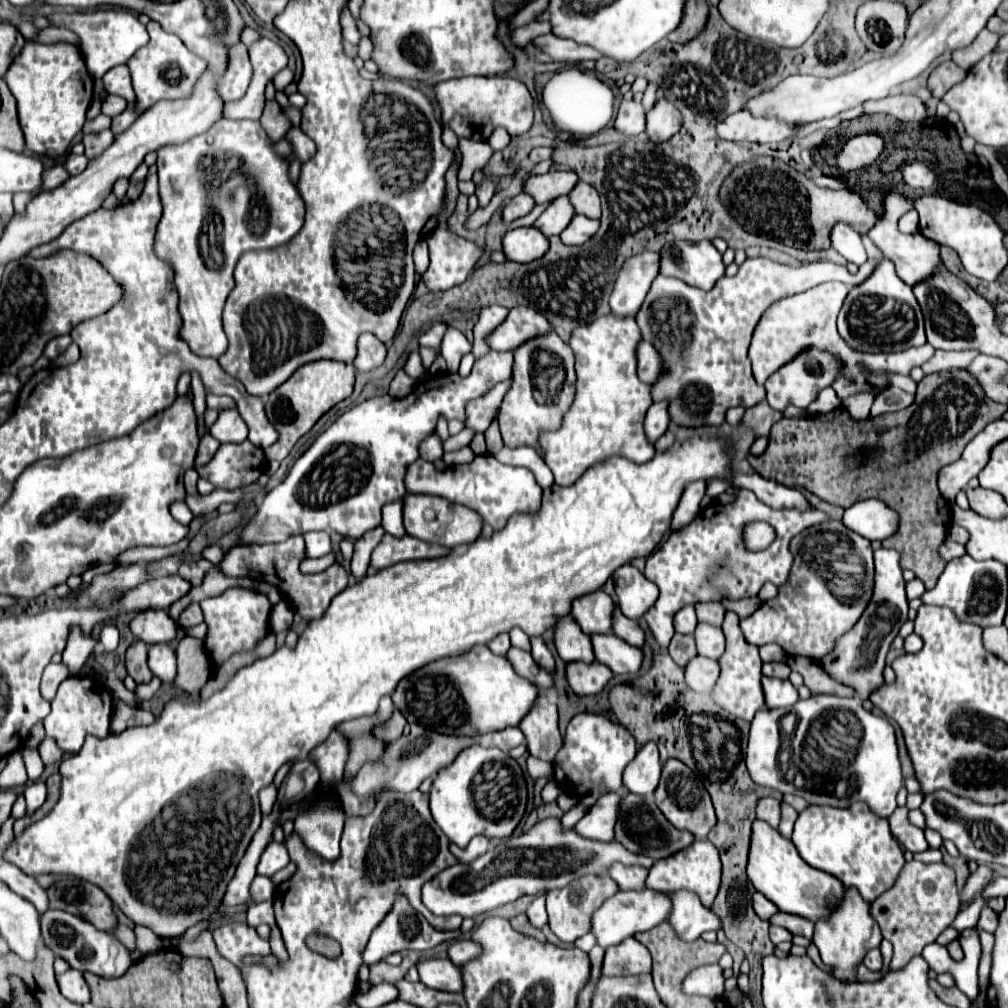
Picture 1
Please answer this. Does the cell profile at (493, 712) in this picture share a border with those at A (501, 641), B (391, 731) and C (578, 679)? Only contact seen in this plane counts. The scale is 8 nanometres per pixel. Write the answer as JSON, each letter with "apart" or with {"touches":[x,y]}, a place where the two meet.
{"A":{"touches":[494,652]},"B":{"touches":[401,713]},"C":"apart"}

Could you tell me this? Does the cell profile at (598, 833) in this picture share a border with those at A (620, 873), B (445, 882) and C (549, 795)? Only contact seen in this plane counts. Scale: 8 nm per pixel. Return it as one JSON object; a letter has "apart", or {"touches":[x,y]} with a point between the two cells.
{"A":"apart","B":{"touches":[591,838]},"C":"apart"}

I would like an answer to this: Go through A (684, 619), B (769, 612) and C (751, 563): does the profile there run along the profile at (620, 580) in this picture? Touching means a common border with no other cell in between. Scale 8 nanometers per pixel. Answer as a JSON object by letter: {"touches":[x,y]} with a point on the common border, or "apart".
{"A":"apart","B":"apart","C":{"touches":[657,595]}}

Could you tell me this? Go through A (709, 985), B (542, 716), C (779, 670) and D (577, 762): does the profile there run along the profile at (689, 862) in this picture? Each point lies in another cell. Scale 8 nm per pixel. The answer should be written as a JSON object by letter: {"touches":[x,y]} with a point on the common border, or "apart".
{"A":"apart","B":"apart","C":"apart","D":"apart"}

